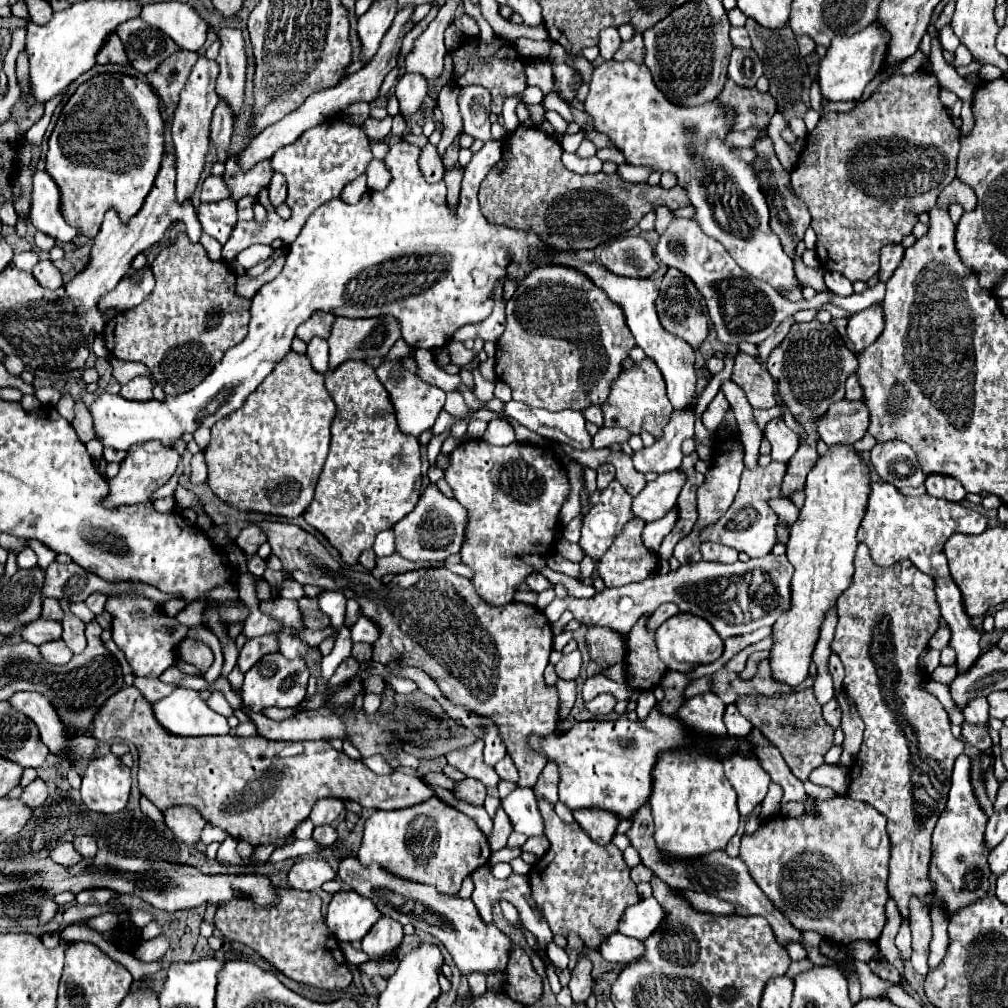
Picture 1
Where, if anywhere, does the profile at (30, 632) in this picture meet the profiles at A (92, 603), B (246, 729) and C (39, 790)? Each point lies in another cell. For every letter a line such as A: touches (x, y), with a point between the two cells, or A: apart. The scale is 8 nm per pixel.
A: apart
B: apart
C: apart

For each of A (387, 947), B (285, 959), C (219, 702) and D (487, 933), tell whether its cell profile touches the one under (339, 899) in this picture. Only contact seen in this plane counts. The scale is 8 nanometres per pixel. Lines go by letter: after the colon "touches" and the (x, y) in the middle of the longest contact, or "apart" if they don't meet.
A: touches (370, 928)
B: touches (330, 931)
C: apart
D: touches (366, 898)

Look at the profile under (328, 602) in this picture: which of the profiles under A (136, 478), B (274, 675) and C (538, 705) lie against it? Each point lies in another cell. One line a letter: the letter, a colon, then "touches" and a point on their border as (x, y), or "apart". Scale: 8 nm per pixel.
A: apart
B: apart
C: touches (337, 589)

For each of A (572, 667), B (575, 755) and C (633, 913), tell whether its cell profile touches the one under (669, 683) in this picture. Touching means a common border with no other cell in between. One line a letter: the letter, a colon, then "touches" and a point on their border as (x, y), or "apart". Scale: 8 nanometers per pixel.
A: apart
B: touches (663, 712)
C: apart

